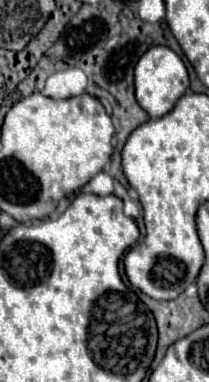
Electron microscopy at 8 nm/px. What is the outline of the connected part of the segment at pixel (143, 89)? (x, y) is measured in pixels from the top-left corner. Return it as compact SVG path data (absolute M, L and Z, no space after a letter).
M151 46L135 66L135 98L141 108L151 116L159 118L171 110L177 98L189 88L189 76L183 60L167 46Z

